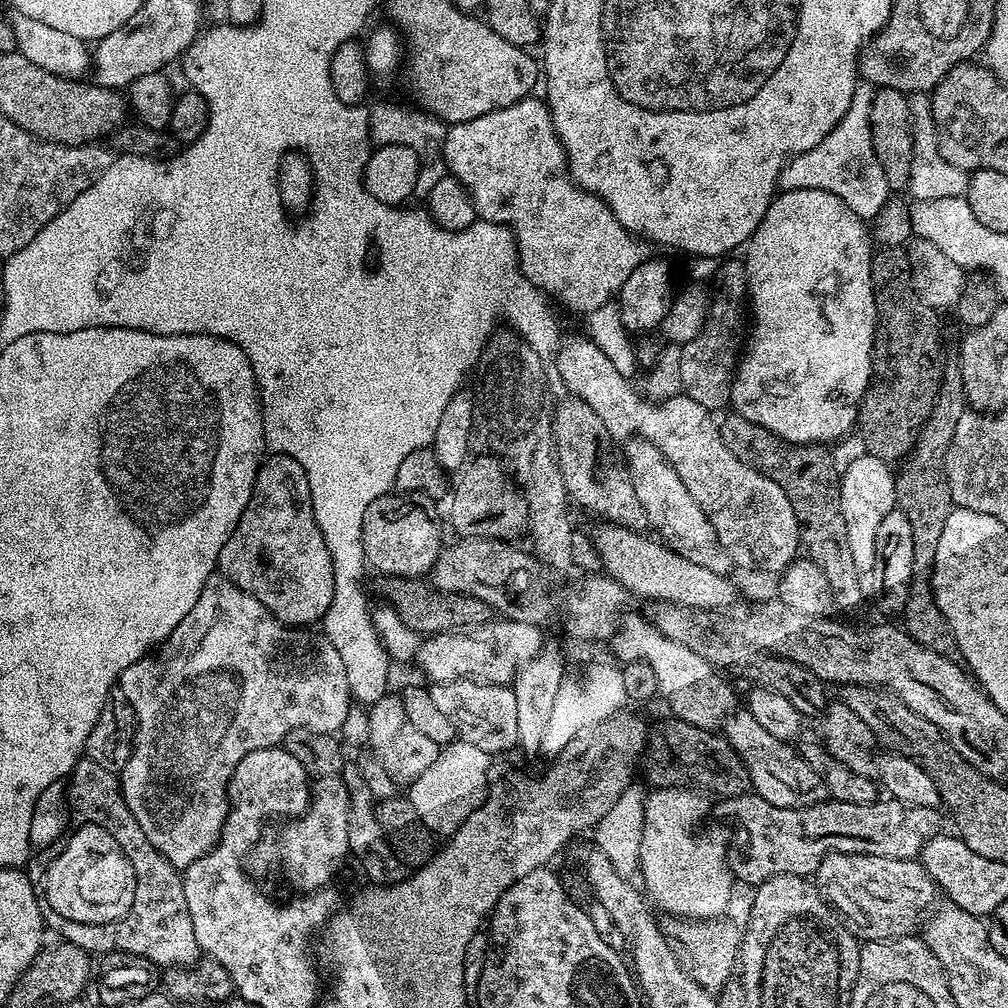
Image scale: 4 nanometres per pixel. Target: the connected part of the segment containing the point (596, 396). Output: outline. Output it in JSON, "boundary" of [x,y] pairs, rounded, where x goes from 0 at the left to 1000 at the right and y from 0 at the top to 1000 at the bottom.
{"boundary":[[[586,335],[565,338],[553,351],[552,365],[557,379],[564,385],[563,388],[581,399],[597,415],[604,433],[609,432],[613,423],[631,427],[631,435],[644,437],[666,458],[673,474],[681,478],[681,486],[685,486],[692,502],[702,511],[731,564],[774,569],[791,554],[796,544],[796,529],[784,494],[780,494],[772,478],[760,474],[720,446],[713,420],[706,418],[704,406],[678,391],[638,401],[630,380],[610,366],[609,357]]]}

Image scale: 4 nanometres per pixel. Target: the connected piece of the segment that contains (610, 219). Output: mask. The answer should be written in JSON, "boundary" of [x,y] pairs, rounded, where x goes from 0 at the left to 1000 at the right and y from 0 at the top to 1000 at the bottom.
{"boundary":[[[532,98],[516,99],[505,107],[478,113],[478,117],[447,124],[440,138],[439,157],[443,170],[467,194],[473,215],[487,222],[503,222],[508,227],[516,255],[516,271],[531,286],[558,298],[567,309],[584,312],[614,291],[641,251],[635,247],[636,239],[615,223],[602,202],[568,179],[563,169],[563,155],[548,123],[543,102]]]}

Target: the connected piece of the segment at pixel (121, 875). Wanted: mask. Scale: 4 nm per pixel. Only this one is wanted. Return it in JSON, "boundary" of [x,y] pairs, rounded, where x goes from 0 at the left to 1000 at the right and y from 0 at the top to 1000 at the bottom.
{"boundary":[[[85,815],[63,843],[49,857],[42,877],[43,892],[58,907],[78,917],[107,917],[127,908],[133,895],[136,871],[124,845],[100,817]]]}

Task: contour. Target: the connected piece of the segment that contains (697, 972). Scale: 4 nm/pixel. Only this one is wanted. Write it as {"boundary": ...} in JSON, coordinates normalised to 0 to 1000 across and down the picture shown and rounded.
{"boundary":[[[671,913],[662,918],[662,928],[665,930],[667,945],[674,950],[679,964],[696,982],[712,985],[718,981],[718,976],[727,969],[734,946],[735,922],[730,921],[726,913]]]}

